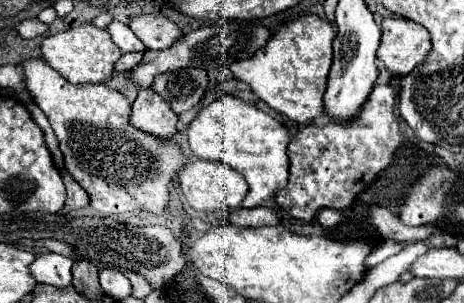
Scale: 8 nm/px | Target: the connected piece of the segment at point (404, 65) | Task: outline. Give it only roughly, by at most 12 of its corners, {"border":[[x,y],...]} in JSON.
{"border":[[382,19],[378,59],[398,77],[430,53],[428,31]]}

